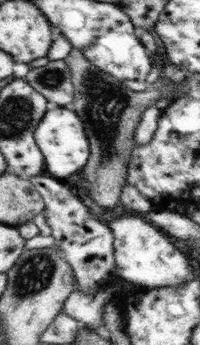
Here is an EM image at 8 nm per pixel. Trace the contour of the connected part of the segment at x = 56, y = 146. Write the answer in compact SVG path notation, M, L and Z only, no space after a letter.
M57 106L47 110L34 131L34 140L44 155L44 169L51 177L63 180L81 171L90 156L90 143L84 121L68 107Z

